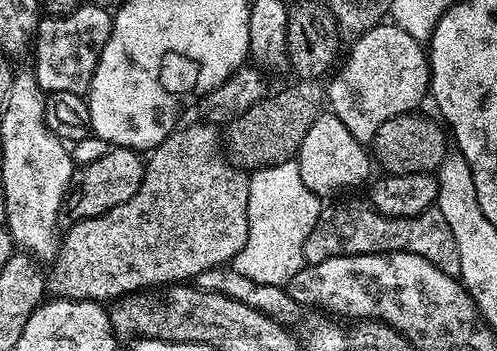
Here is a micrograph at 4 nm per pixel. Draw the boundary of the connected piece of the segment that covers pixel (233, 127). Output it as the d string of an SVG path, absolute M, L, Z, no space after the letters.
M315 79L296 80L295 84L273 97L261 98L226 128L225 151L230 164L252 171L292 160L298 154L307 131L322 112L324 103L324 86Z

